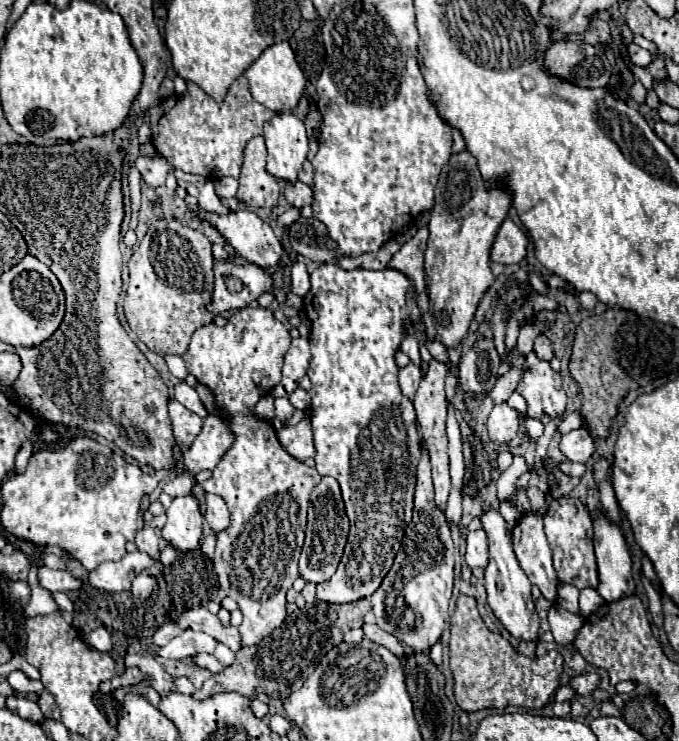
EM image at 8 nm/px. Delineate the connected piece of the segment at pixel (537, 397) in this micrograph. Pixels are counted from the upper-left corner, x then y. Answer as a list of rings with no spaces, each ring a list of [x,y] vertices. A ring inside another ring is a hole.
[[[517,349],[505,351],[503,361],[511,367],[523,369],[523,377],[517,385],[517,393],[527,401],[525,417],[541,419],[547,413],[551,419],[565,413],[567,395],[561,387],[561,375],[551,369],[549,361],[539,359],[535,353],[521,355]]]

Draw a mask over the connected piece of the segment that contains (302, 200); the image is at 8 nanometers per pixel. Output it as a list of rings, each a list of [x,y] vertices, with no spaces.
[[[301,181],[287,183],[283,193],[285,193],[285,199],[287,199],[293,207],[297,207],[297,209],[301,209],[303,205],[309,205],[309,203],[313,201],[313,191],[311,191],[311,187],[305,185],[305,183],[301,183]]]

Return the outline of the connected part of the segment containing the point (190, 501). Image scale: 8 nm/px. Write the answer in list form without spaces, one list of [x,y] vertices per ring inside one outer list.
[[[191,491],[187,495],[175,497],[167,509],[167,523],[161,531],[163,539],[175,545],[179,551],[191,551],[199,545],[203,527],[201,501]]]

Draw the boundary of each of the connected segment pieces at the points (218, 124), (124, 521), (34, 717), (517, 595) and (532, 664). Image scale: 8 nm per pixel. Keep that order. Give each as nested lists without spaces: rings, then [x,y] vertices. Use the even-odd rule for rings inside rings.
[[[241,75],[231,85],[223,103],[215,103],[205,91],[189,81],[187,91],[187,97],[163,99],[143,119],[153,131],[151,141],[155,149],[169,161],[169,165],[185,173],[195,173],[203,177],[229,175],[237,179],[243,165],[245,145],[255,135],[263,133],[263,123],[269,121],[275,113],[251,97],[245,75]]]
[[[77,437],[33,453],[23,475],[7,477],[7,481],[1,487],[1,525],[7,533],[31,541],[37,547],[61,547],[67,555],[77,559],[87,571],[93,571],[103,561],[119,561],[127,553],[125,543],[133,541],[137,529],[143,527],[143,513],[139,507],[141,497],[153,493],[155,487],[157,481],[151,475],[123,461],[109,447],[97,443],[91,437]]]
[[[21,695],[7,697],[7,709],[23,719],[29,719],[29,721],[43,721],[43,717],[39,715],[37,703],[29,701],[27,697],[21,697]]]
[[[487,507],[481,513],[481,523],[483,523],[483,531],[487,533],[487,541],[489,541],[489,563],[485,567],[485,589],[487,589],[487,603],[493,609],[495,617],[503,623],[503,627],[519,641],[539,641],[541,635],[541,625],[539,625],[539,617],[535,611],[535,601],[531,597],[531,583],[527,579],[527,575],[523,573],[523,569],[519,567],[519,561],[513,553],[513,545],[511,545],[511,527],[507,525],[507,521],[501,517],[499,511]]]
[[[467,595],[457,599],[457,607],[451,615],[449,649],[455,701],[467,713],[479,709],[505,709],[509,705],[539,709],[551,699],[563,673],[563,657],[557,651],[549,651],[539,659],[527,659],[515,653],[501,635],[493,633],[483,623],[475,599]]]

